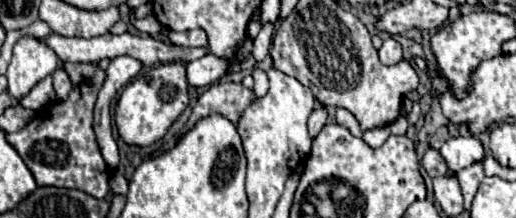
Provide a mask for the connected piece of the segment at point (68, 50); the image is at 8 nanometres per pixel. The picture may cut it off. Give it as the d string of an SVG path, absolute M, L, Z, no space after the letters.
M49 34L45 38L41 38L41 42L45 46L49 46L57 58L61 62L99 62L103 58L117 58L117 56L131 56L131 58L137 58L141 64L145 66L153 66L153 64L163 64L163 62L191 62L191 60L197 60L201 58L205 52L209 52L207 48L181 48L181 46L173 46L173 44L167 44L167 42L159 42L151 36L139 36L139 34L121 34L121 36L115 36L115 34L103 34L103 36L97 36L97 38L65 38L65 36L57 36L57 34Z

